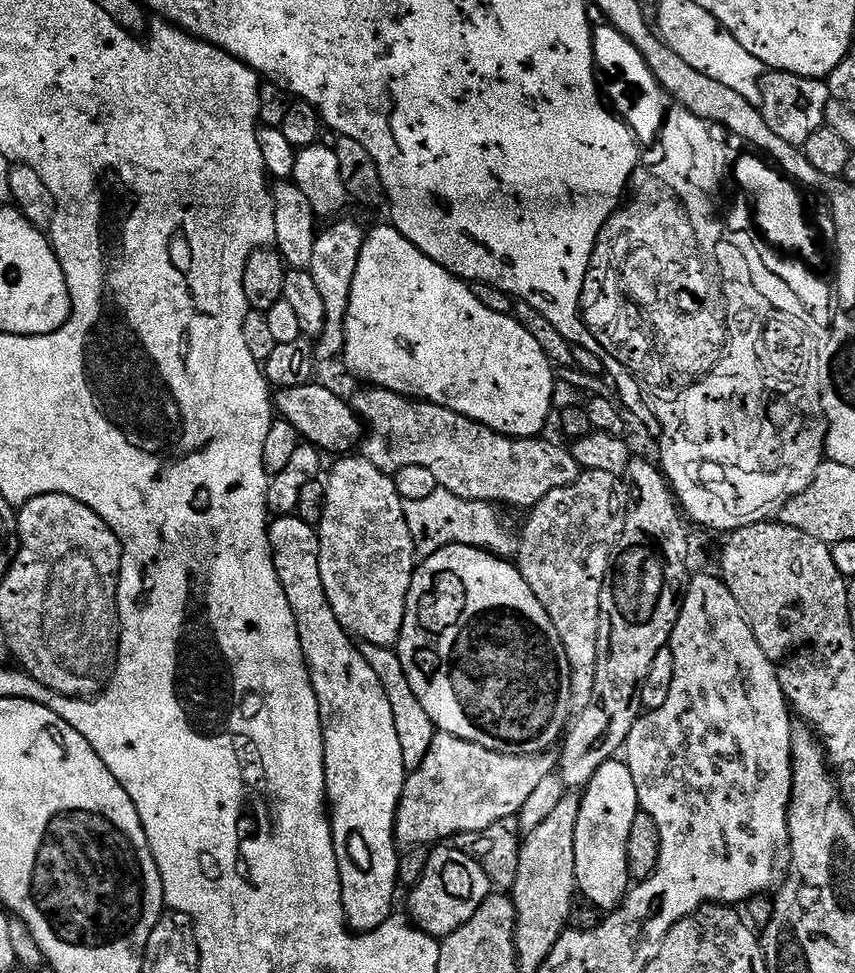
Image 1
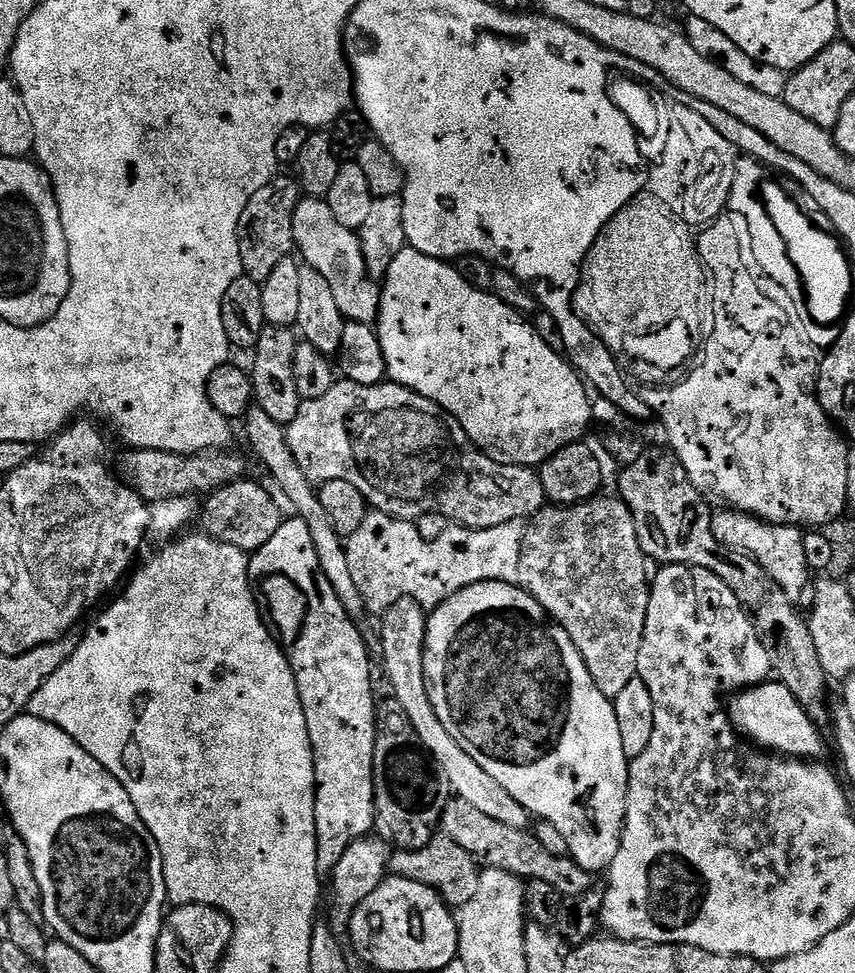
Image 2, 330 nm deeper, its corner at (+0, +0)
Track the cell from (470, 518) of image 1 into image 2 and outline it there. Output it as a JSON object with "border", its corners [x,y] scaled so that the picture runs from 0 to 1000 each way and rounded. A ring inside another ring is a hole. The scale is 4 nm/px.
{"border":[[[435,524],[425,532],[419,545],[405,554],[405,578],[409,578],[409,591],[414,594],[414,602],[419,602],[426,616],[426,624],[432,630],[448,631],[456,623],[461,623],[461,619],[476,613],[481,617],[488,617],[498,627],[504,627],[522,619],[522,615],[526,615],[536,606],[554,602],[559,598],[581,596],[588,600],[604,600],[614,542],[612,534],[572,543],[525,541],[512,553],[499,555],[494,553],[494,549],[489,549],[483,535],[467,534],[449,526]]]}

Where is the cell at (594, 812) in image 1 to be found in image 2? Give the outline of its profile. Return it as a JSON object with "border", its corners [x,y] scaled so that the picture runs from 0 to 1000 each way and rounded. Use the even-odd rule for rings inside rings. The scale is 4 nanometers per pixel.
{"border":[[[581,596],[559,598],[554,602],[545,602],[532,608],[522,619],[504,626],[501,635],[501,646],[496,660],[496,688],[498,689],[498,705],[503,713],[503,721],[508,726],[508,734],[512,734],[517,746],[526,753],[526,758],[573,795],[573,800],[582,803],[582,808],[592,811],[592,816],[601,820],[623,840],[643,845],[662,861],[664,879],[676,890],[694,898],[705,897],[718,886],[725,873],[725,862],[730,856],[732,841],[732,820],[735,819],[735,786],[736,779],[727,771],[726,751],[723,750],[723,735],[719,733],[717,720],[699,705],[695,705],[695,697],[690,697],[690,689],[685,689],[685,680],[681,672],[671,664],[667,652],[657,647],[650,638],[641,635],[636,624],[604,600],[588,600]]]}

